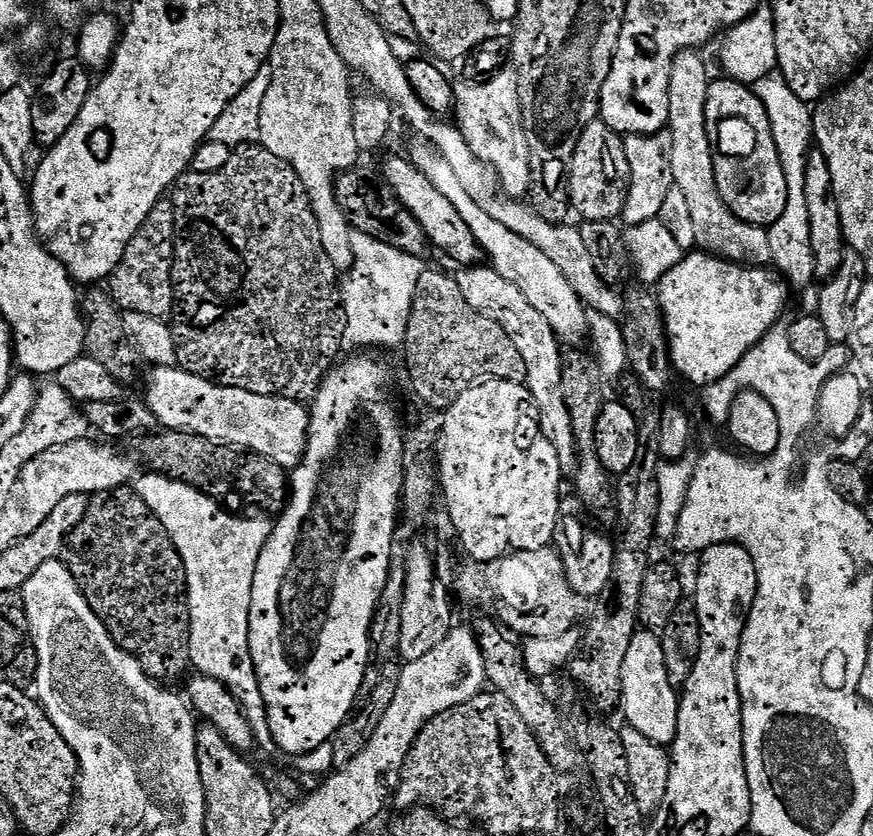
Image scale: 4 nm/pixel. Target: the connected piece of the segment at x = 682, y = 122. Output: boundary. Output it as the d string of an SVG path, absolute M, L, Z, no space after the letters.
M696 50L680 52L670 70L666 128L672 134L672 178L690 206L697 249L707 252L709 256L719 256L721 260L731 260L734 264L749 268L768 266L772 264L768 229L742 222L742 218L733 214L718 194L712 147L706 134L710 75L708 64L700 55Z

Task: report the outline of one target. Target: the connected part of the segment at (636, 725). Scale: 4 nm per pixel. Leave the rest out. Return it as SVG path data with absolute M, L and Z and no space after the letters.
M637 630L630 642L622 665L622 698L619 711L624 712L627 727L650 738L650 742L671 746L678 734L678 710L680 698L666 674L666 662L662 654L659 635Z

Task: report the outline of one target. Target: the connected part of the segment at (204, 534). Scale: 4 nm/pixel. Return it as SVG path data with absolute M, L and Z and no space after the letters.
M159 474L141 475L135 481L134 490L146 502L146 506L162 522L166 534L174 542L178 554L186 570L188 583L188 659L191 667L201 676L209 676L230 690L230 694L240 704L250 722L250 730L256 739L259 751L277 751L274 738L270 734L268 711L262 698L262 690L258 686L258 678L254 670L254 662L250 658L250 598L254 590L254 570L258 566L258 558L266 546L272 533L273 521L260 514L252 514L247 520L244 516L231 516L224 508L216 505L217 501L189 484L180 480L172 480L169 476Z

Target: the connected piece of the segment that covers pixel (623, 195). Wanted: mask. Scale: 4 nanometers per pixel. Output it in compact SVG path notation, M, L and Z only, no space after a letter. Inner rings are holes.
M599 118L591 120L578 138L574 158L568 166L568 198L574 212L584 216L580 218L585 221L615 221L623 213L628 197L629 174L621 133Z

